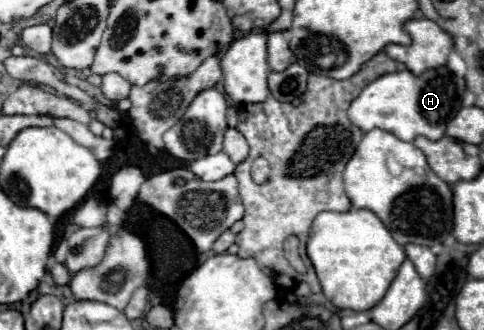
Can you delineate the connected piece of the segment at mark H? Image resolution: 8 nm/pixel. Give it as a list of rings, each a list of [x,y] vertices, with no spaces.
[[[446,66],[426,70],[420,76],[414,76],[410,70],[392,72],[368,84],[360,92],[360,96],[352,100],[348,108],[348,118],[362,132],[380,128],[396,134],[400,140],[406,140],[406,142],[412,142],[416,136],[440,140],[446,132],[448,122],[462,108],[464,92],[466,92],[464,78],[458,78]]]

